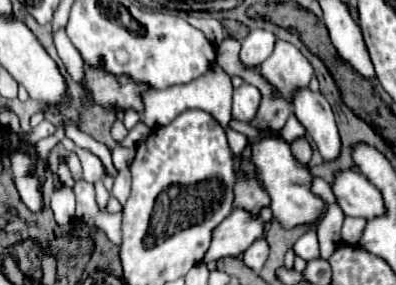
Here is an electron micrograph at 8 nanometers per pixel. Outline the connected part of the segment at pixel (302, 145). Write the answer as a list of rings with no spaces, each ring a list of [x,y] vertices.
[[[305,137],[293,141],[293,145],[291,145],[291,153],[295,155],[295,161],[297,161],[299,165],[305,167],[305,165],[309,163],[309,159],[311,159],[311,147],[309,147],[309,141],[307,141]]]

